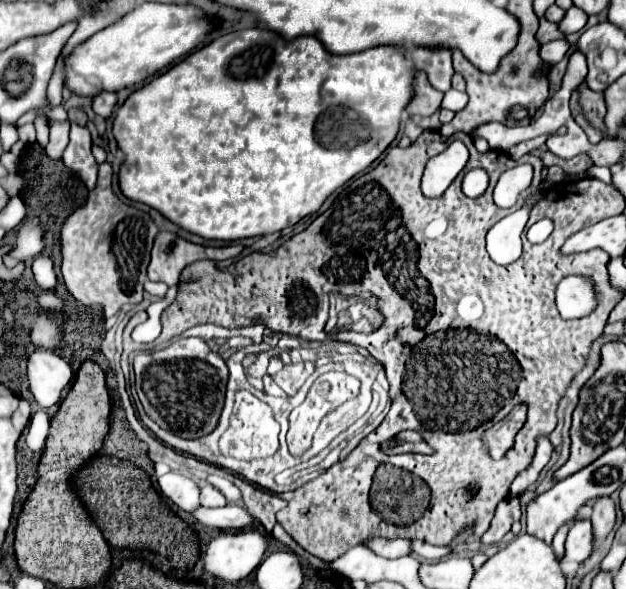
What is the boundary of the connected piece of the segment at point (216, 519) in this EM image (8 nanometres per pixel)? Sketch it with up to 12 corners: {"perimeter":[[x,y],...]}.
{"perimeter":[[235,505],[197,507],[193,519],[223,531],[247,529],[253,517]]}

